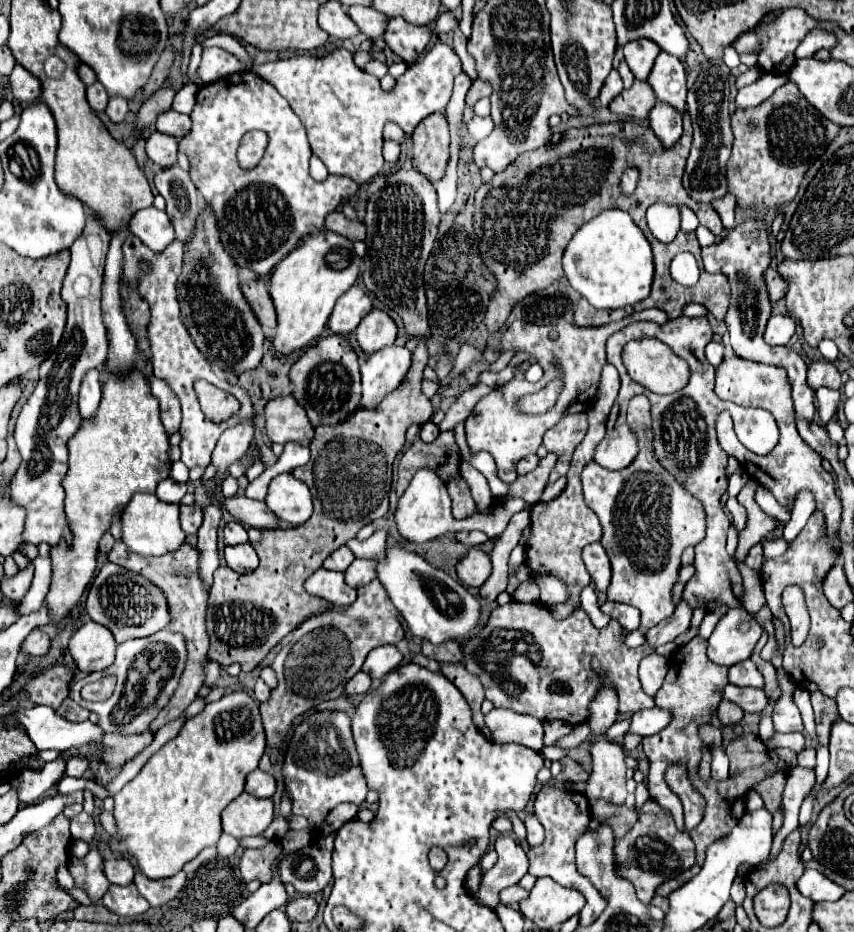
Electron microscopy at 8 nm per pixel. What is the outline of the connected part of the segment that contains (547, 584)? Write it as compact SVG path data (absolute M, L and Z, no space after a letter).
M536 574L534 576L534 582L538 584L540 588L540 602L546 604L546 606L554 606L554 604L564 604L568 602L568 584L554 576L554 574Z

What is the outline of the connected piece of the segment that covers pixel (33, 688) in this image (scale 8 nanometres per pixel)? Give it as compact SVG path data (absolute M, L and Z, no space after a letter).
M54 666L52 670L42 672L36 680L28 682L28 694L34 704L46 704L58 708L62 700L68 696L68 682L72 678L72 670L66 666Z

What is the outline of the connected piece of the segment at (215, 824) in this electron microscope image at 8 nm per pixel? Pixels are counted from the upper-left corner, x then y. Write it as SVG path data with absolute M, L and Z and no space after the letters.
M234 690L220 700L210 702L204 710L188 718L176 738L166 742L120 792L112 796L114 818L118 824L118 840L112 838L112 850L134 856L138 868L152 880L174 876L186 862L196 858L206 846L214 846L222 834L220 812L244 792L246 776L258 768L266 750L264 724L258 702L246 690Z

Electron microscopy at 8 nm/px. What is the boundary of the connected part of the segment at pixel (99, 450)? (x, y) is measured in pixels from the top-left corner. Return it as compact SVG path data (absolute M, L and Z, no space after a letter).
M132 372L128 378L110 378L102 388L102 402L96 418L82 422L80 430L68 442L70 468L62 486L66 490L66 516L74 540L70 546L60 542L50 552L52 584L46 596L46 608L54 624L68 616L92 582L98 542L110 528L112 516L120 512L134 494L154 494L158 482L168 476L168 446L158 400L150 394L144 376Z

